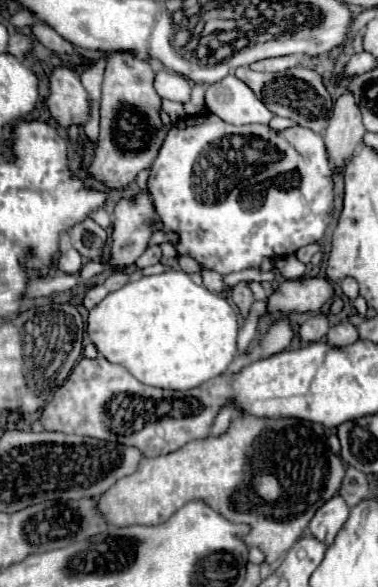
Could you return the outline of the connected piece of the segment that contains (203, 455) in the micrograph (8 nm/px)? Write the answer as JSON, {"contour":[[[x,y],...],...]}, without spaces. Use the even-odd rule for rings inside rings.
{"contour":[[[236,413],[236,417],[232,419],[232,425],[230,429],[220,435],[220,437],[208,437],[208,439],[198,439],[198,441],[190,441],[186,443],[184,447],[180,447],[178,451],[174,453],[168,453],[168,455],[160,455],[160,457],[144,457],[140,461],[140,467],[136,469],[136,473],[124,477],[124,479],[118,479],[104,495],[100,495],[98,499],[98,511],[106,515],[108,523],[110,525],[116,525],[116,527],[126,527],[126,525],[160,525],[164,521],[168,521],[180,507],[184,507],[184,503],[190,503],[190,501],[204,501],[208,503],[208,507],[212,507],[216,513],[224,515],[228,521],[232,523],[244,523],[250,527],[250,533],[244,535],[244,543],[248,547],[258,547],[262,549],[262,553],[266,555],[266,563],[276,563],[302,535],[302,531],[308,527],[310,519],[314,517],[314,513],[328,501],[332,499],[334,495],[338,495],[340,491],[340,483],[344,479],[344,471],[346,471],[346,465],[344,461],[332,453],[330,445],[328,445],[328,437],[324,433],[324,427],[318,427],[316,423],[310,423],[310,421],[300,421],[300,419],[266,419],[266,417],[252,417],[252,415],[244,415],[244,413]]]}

